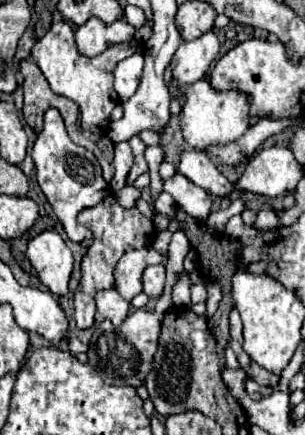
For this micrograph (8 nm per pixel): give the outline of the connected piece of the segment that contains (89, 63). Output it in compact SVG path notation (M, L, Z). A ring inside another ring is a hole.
M58 21L58 23L52 23L48 33L36 41L36 45L32 47L32 59L36 61L36 65L44 73L46 81L50 83L50 89L58 95L72 99L80 107L82 129L92 131L92 133L104 133L108 129L108 123L110 123L110 113L118 105L118 95L112 87L112 83L114 83L112 71L120 59L134 55L136 51L142 53L144 45L140 41L132 39L132 41L110 45L98 57L80 55L76 49L76 43L74 43L72 25L68 21Z

